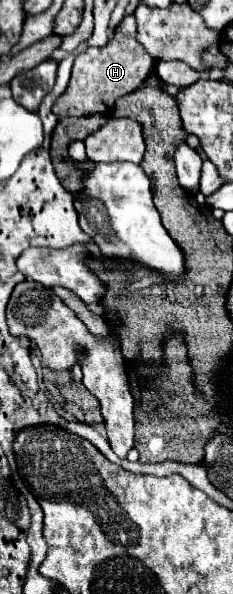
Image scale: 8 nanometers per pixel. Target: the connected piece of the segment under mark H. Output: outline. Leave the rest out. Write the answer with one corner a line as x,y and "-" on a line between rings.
125,16
107,46
87,48
85,52
77,54
69,80
71,92
63,92
61,98
57,98
57,102
53,104
53,112
59,114
59,118
85,116
97,112
109,116
115,100
133,92
149,76
153,68
155,68
155,58
151,58
147,50
135,40
135,16

